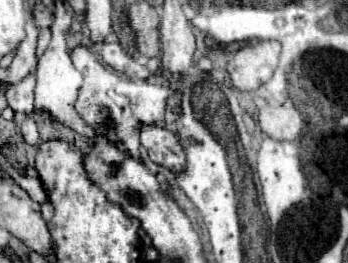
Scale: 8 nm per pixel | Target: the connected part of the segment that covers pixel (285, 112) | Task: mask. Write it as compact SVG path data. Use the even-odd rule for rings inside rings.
M268 106L260 110L258 124L274 140L296 140L302 132L304 120L294 106Z

